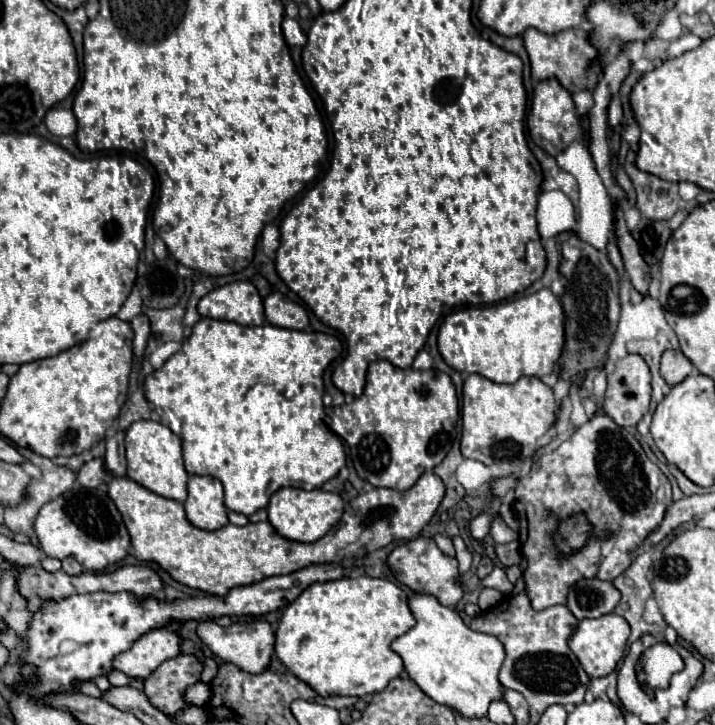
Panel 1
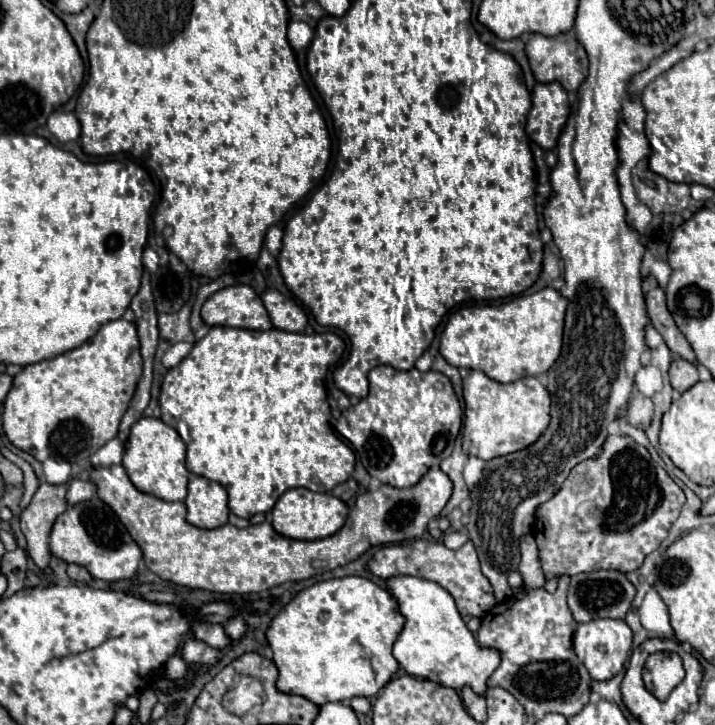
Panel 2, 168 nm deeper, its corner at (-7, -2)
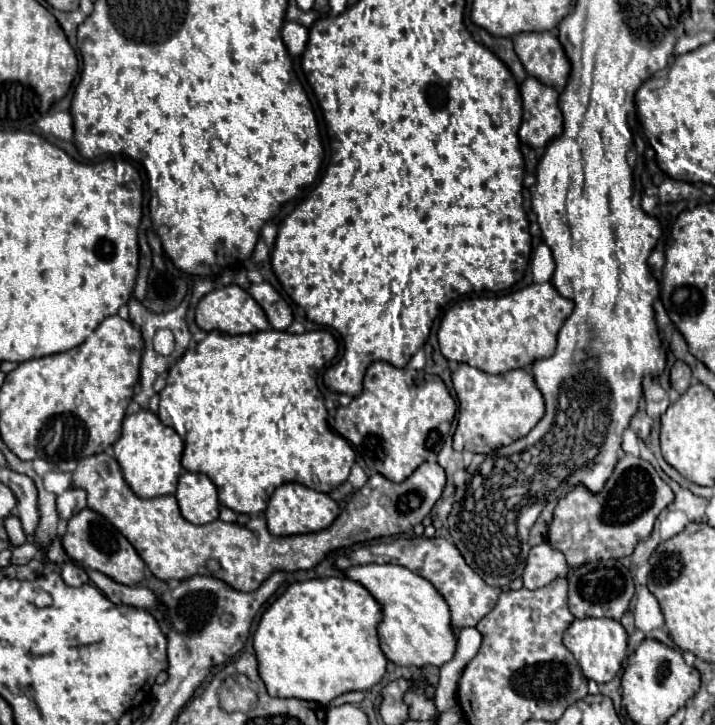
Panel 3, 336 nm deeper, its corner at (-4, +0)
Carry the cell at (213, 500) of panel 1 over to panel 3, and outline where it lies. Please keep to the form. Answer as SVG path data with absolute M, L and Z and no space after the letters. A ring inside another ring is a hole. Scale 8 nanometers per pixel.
M183 471L175 489L181 515L197 525L211 523L219 517L217 487L203 473Z

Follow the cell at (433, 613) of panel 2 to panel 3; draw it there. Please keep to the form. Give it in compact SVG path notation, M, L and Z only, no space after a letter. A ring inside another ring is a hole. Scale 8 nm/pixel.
M391 563L355 565L345 569L343 575L351 581L361 583L381 605L383 617L377 625L377 635L381 649L389 661L397 665L423 667L423 665L443 665L449 659L453 659L457 639L451 631L449 607L427 579L415 575L407 567Z

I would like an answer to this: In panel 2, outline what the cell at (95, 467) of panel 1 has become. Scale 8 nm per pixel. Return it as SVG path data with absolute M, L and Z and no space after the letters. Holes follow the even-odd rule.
M72 479L70 487L68 487L68 503L80 503L80 501L88 501L90 497L96 495L96 483L94 481L82 481L82 479Z

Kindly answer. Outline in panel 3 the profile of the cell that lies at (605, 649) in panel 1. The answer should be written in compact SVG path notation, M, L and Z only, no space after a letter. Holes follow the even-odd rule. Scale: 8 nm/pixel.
M575 619L563 633L563 645L573 653L587 679L595 683L609 683L619 673L627 655L627 633L615 619Z

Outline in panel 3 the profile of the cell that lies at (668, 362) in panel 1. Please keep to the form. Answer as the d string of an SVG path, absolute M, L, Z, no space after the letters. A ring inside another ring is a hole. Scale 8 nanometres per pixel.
M675 361L671 367L671 387L679 393L685 393L687 387L691 385L691 369L683 361Z

